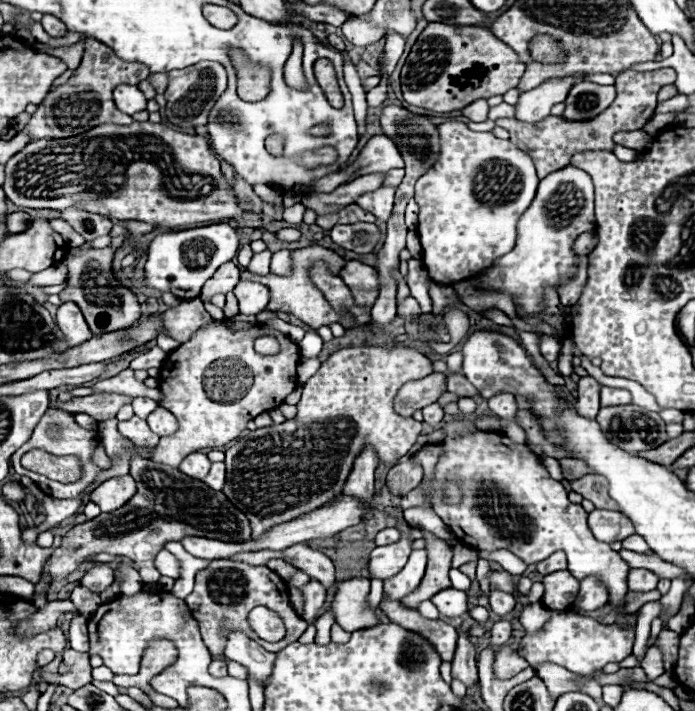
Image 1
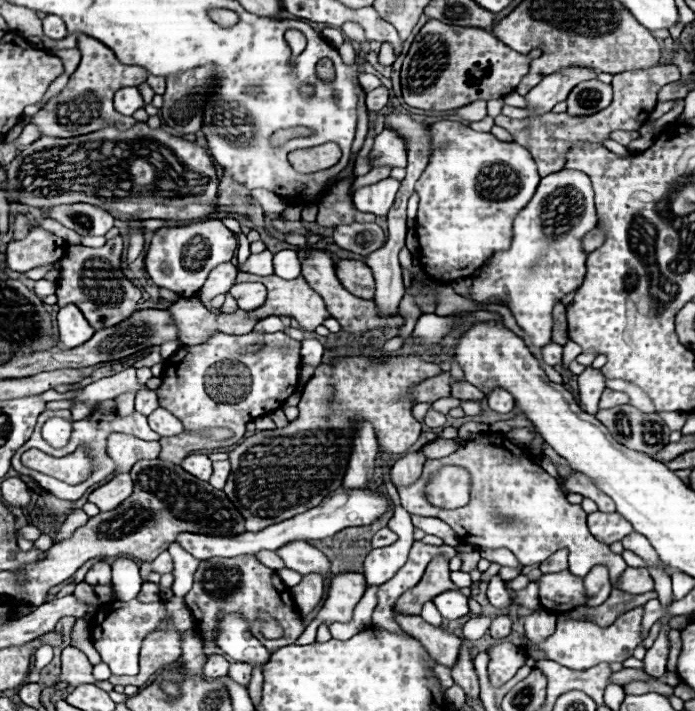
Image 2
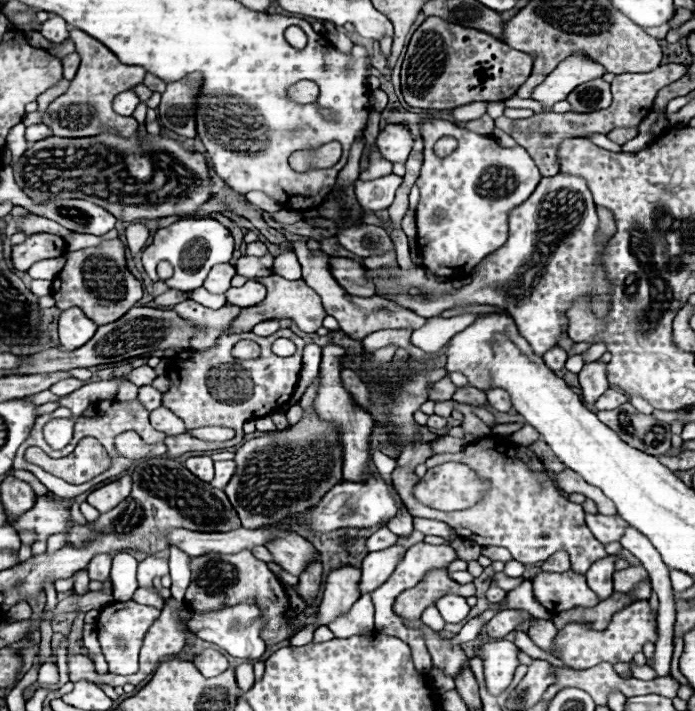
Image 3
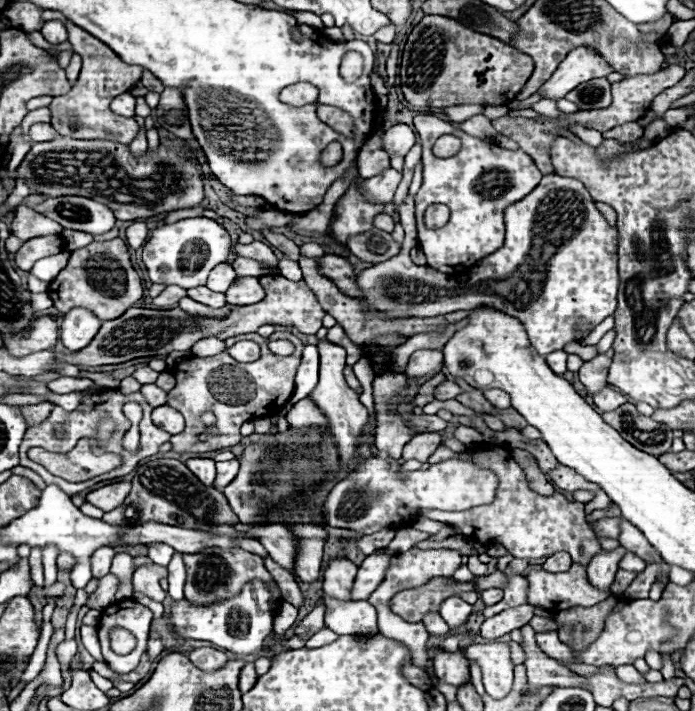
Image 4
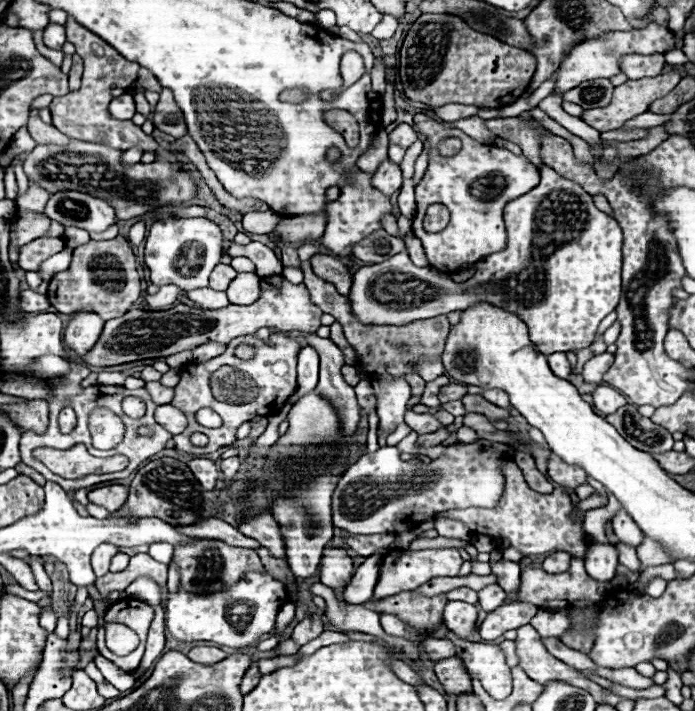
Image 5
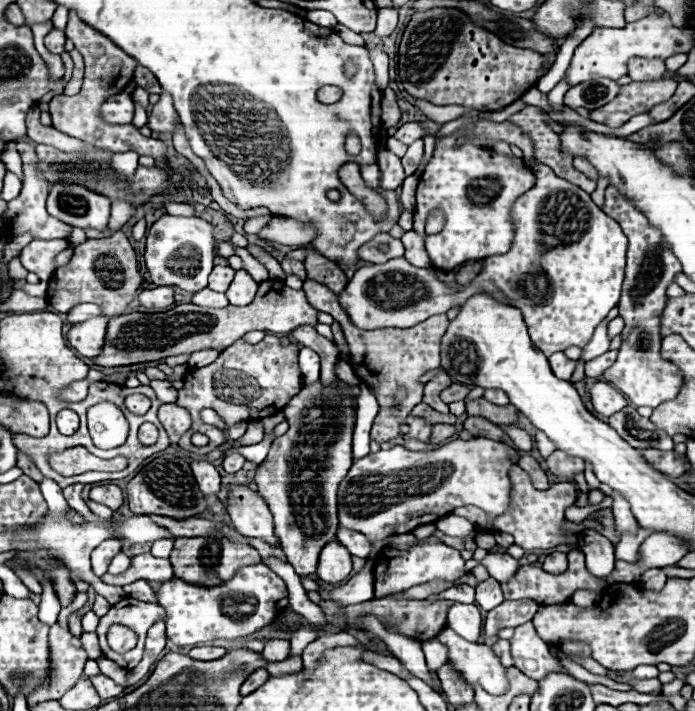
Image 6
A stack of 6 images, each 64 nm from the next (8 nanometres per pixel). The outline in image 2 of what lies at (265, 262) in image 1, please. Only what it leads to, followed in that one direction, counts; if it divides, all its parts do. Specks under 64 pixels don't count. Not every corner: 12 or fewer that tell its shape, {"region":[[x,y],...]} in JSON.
{"region":[[272,252],[252,254],[242,272],[272,274]]}

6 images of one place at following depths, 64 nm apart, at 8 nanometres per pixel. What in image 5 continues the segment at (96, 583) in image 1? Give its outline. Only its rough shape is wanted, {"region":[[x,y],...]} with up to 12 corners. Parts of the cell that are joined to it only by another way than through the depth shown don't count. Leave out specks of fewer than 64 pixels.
{"region":[[102,544],[92,554],[96,576],[108,572],[112,556],[118,552],[114,544]]}

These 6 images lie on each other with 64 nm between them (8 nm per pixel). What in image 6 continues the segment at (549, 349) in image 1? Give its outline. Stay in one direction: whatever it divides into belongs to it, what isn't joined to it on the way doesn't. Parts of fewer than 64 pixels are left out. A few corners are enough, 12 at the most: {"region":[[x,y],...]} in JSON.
{"region":[[564,352],[552,354],[550,366],[558,378],[570,380],[574,360]]}

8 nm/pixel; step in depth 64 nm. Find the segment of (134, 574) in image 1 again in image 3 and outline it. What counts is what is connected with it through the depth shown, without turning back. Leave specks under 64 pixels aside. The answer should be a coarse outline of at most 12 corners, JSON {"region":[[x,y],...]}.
{"region":[[128,552],[112,560],[113,597],[132,600],[138,562]]}

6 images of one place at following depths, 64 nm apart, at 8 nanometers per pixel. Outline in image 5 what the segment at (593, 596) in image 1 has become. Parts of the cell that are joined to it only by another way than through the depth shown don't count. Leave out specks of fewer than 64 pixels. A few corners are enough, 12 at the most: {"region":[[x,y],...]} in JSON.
{"region":[[592,540],[586,572],[596,582],[616,576],[618,550]]}

